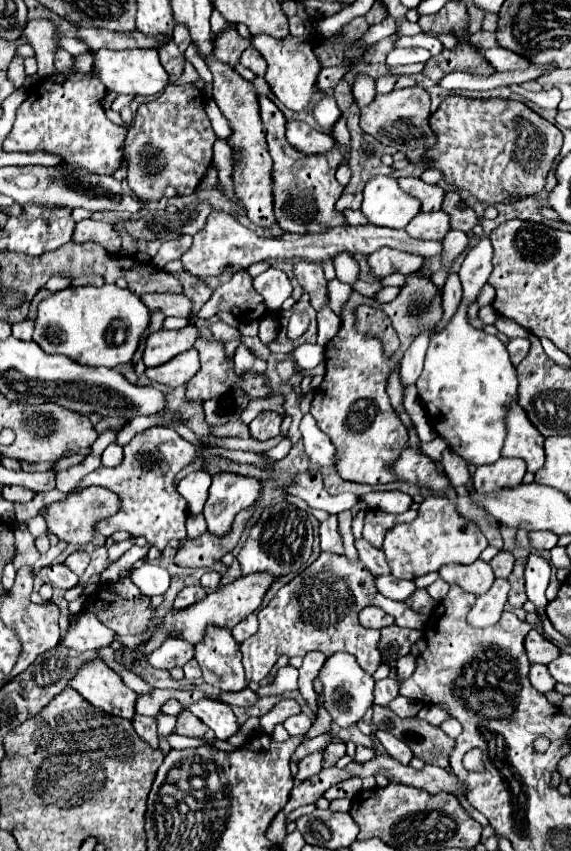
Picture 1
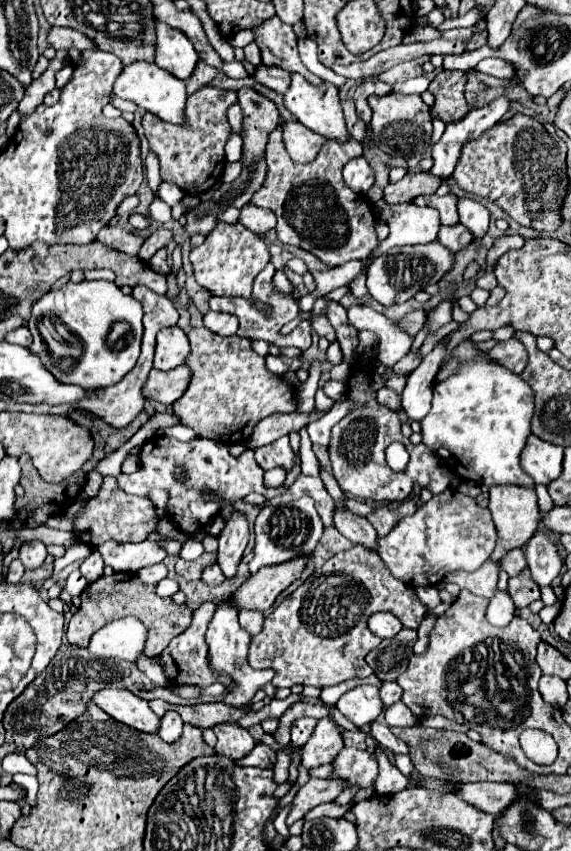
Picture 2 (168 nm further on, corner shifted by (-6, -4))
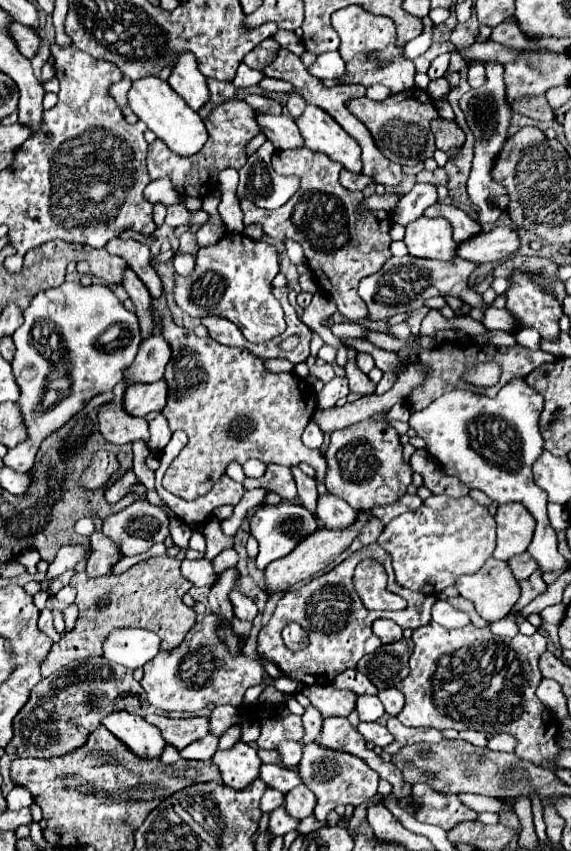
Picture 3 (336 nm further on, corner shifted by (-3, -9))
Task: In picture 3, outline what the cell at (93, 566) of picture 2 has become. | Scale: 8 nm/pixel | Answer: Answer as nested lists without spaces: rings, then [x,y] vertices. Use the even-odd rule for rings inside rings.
[[[97,523],[97,530],[90,536],[90,559],[88,559],[88,567],[86,573],[90,577],[102,577],[102,575],[110,575],[114,565],[122,559],[122,551],[120,547],[104,537],[100,531],[100,525]]]

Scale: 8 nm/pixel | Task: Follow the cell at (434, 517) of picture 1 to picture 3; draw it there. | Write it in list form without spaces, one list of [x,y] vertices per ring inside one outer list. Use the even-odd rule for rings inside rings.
[[[430,495],[416,511],[408,511],[384,527],[378,543],[392,555],[392,565],[396,573],[396,583],[410,591],[420,591],[424,595],[438,595],[442,589],[456,583],[464,573],[476,573],[486,559],[492,557],[496,543],[496,521],[488,513],[488,507],[478,505],[472,497],[448,497],[448,495]]]

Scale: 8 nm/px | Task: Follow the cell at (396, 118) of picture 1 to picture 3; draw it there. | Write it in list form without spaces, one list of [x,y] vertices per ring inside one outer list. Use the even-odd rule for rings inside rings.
[[[412,87],[408,91],[390,95],[384,101],[370,101],[368,97],[362,99],[350,99],[346,101],[348,111],[352,111],[352,115],[356,115],[366,129],[372,133],[376,147],[394,163],[398,165],[420,165],[424,163],[428,157],[434,155],[436,147],[434,147],[434,133],[430,129],[430,123],[434,119],[440,119],[436,105],[432,101],[432,97],[418,87]]]

